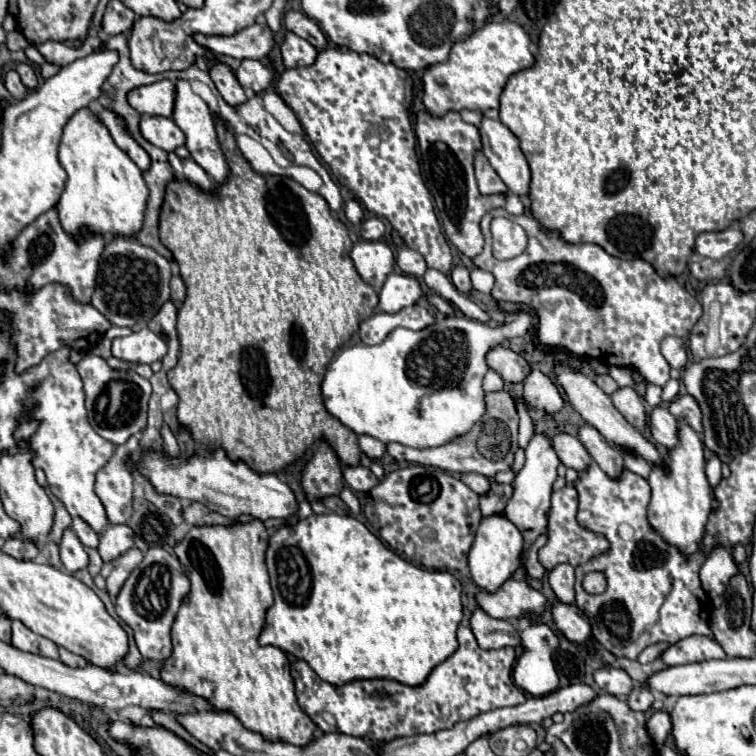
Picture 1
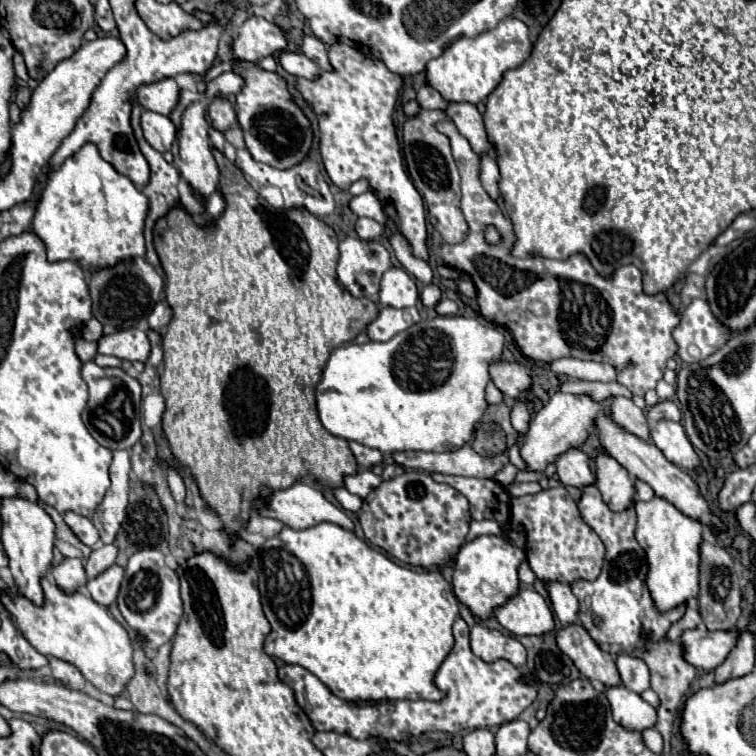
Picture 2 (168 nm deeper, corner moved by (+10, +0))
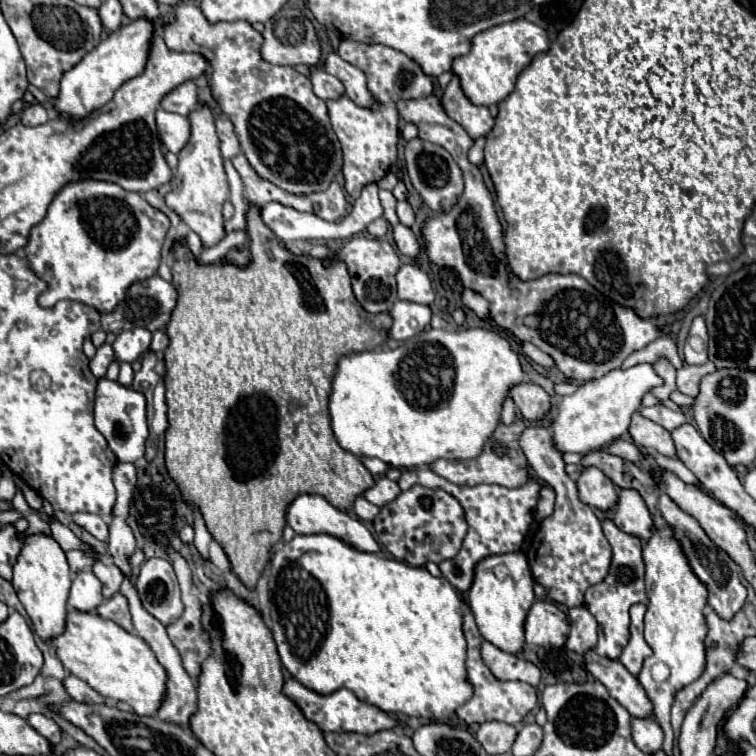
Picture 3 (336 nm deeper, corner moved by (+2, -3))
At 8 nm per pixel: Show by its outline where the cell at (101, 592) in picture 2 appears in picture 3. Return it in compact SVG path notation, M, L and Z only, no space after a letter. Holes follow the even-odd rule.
M117 593L113 595L109 601L105 601L103 605L97 607L97 615L103 617L103 619L109 619L109 621L115 621L119 627L123 627L125 631L133 631L133 623L131 623L131 613L129 613L129 607L127 607L127 599Z

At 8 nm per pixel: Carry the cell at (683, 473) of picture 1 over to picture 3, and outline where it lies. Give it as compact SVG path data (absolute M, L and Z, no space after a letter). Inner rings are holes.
M663 527L643 547L645 561L645 591L647 591L647 613L645 613L645 643L653 655L643 661L637 681L653 701L654 717L663 731L667 731L669 745L673 745L674 733L670 721L671 705L675 693L681 687L699 679L705 671L705 635L707 623L703 607L707 605L707 589L691 571L679 543L673 537L671 527Z

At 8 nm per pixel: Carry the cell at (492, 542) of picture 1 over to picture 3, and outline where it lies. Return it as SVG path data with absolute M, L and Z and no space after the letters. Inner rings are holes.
M521 551L509 553L509 555L485 557L475 567L475 581L473 581L473 587L469 589L467 599L477 621L477 629L485 641L493 643L495 647L511 655L523 653L523 647L525 647L523 625L531 605L535 603L533 585L535 585L533 575Z

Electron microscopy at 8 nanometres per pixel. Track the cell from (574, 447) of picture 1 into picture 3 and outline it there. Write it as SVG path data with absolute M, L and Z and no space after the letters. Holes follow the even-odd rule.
M589 467L581 473L581 477L577 479L577 487L579 487L579 499L589 507L601 511L613 509L619 499L617 487L595 467Z

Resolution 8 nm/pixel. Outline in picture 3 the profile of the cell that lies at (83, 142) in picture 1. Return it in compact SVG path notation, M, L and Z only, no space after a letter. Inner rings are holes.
M77 181L65 185L51 201L45 219L31 229L29 243L25 245L25 259L31 271L47 283L47 289L39 295L37 303L41 307L53 307L57 301L69 299L85 303L99 313L113 311L113 307L125 299L125 291L133 283L157 273L167 229L169 219L153 209L139 193L125 191L119 185L105 181Z

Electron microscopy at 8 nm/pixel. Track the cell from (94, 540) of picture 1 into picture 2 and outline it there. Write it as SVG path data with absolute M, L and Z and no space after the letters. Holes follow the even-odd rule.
M65 512L65 514L63 514L63 520L65 520L65 524L71 528L71 532L73 532L83 544L95 546L95 544L99 542L99 534L97 534L97 530L95 530L95 526L93 526L93 522L91 522L89 518L79 516L79 514L75 514L75 512Z

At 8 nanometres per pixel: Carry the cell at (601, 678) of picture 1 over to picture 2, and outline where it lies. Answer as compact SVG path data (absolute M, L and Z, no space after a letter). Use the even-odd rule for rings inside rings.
M623 684L605 688L605 696L611 704L613 718L629 730L643 732L645 728L655 726L655 708L647 704L639 694L631 692Z

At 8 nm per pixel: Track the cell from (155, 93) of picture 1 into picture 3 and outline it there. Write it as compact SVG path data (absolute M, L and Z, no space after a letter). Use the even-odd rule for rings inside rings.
M185 81L177 89L173 89L165 99L161 101L161 107L171 113L179 115L189 115L199 107L199 95L197 95L197 85L193 81Z

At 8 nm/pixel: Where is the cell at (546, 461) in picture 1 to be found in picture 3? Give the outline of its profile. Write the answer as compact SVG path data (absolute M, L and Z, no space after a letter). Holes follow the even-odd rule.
M639 363L629 369L613 369L601 379L587 381L573 395L561 399L557 417L553 419L553 443L561 453L587 453L627 433L631 415L641 407L641 399L653 387L659 387L663 379L653 371L651 363Z

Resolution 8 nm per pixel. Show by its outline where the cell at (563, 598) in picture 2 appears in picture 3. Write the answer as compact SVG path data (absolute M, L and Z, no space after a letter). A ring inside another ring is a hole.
M579 605L569 609L569 621L571 621L571 631L565 647L579 655L583 655L589 649L595 649L599 627L595 617L587 611L587 607Z

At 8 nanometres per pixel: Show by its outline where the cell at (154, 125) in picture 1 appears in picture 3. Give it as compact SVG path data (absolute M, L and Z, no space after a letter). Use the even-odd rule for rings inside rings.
M157 109L157 127L159 127L159 135L163 145L171 151L171 153L179 153L187 139L189 139L189 119L185 115L177 115L177 113L169 113L163 109Z

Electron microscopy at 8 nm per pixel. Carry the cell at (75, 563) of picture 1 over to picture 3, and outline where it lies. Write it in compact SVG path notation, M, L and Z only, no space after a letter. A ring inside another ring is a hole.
M81 571L73 577L73 585L69 591L67 605L77 611L95 611L103 601L101 595L101 581L93 575L93 571Z

